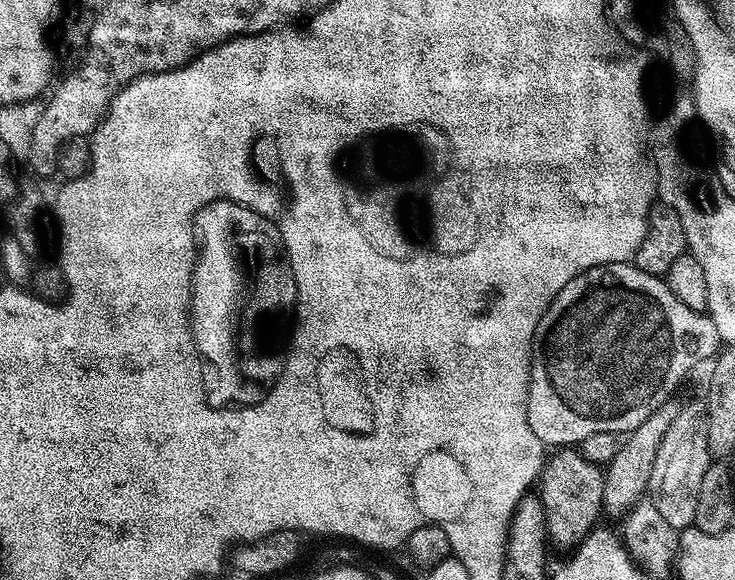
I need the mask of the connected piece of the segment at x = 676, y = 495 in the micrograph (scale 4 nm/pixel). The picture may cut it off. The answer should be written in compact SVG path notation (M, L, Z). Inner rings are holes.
M703 399L693 404L685 403L678 418L666 430L666 438L658 446L658 458L654 458L654 474L650 474L647 499L658 506L658 514L677 530L688 530L696 523L698 490L702 490L702 477L706 475L714 457L708 449L708 405Z

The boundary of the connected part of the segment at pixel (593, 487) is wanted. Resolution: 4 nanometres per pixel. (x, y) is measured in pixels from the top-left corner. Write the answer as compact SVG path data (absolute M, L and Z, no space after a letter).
M564 446L553 452L540 471L538 498L544 507L548 540L572 546L597 527L596 519L604 512L604 472L601 465L587 460L575 447Z

